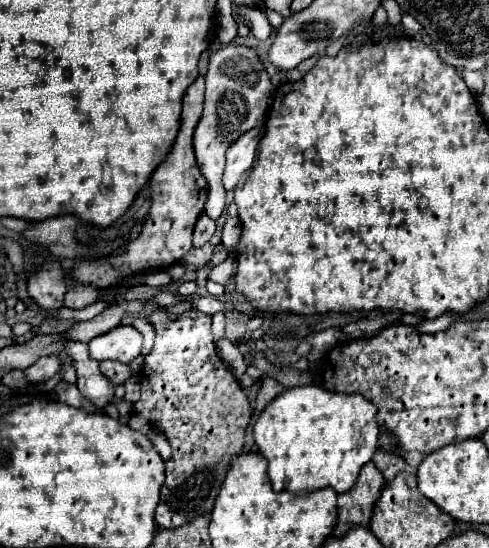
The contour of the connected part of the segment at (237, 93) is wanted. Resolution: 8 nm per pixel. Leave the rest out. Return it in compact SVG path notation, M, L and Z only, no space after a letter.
M220 46L220 50L210 58L208 74L206 74L206 98L204 98L204 112L194 130L194 154L200 172L208 180L208 200L206 200L206 214L212 220L218 220L226 208L226 192L222 186L222 170L224 170L224 156L228 146L246 134L248 130L262 126L268 118L270 104L272 104L274 86L270 82L268 72L264 70L262 62L258 60L256 52L246 46Z

